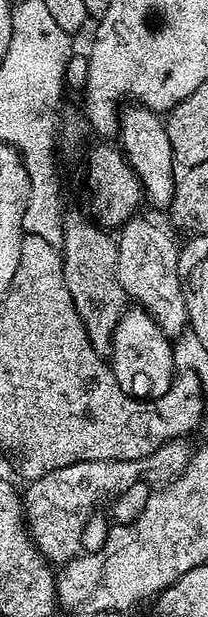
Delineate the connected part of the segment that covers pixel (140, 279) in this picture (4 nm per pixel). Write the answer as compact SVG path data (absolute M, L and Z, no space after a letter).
M132 217L117 234L117 280L168 337L176 337L189 324L179 275L180 247L162 228L138 218Z

